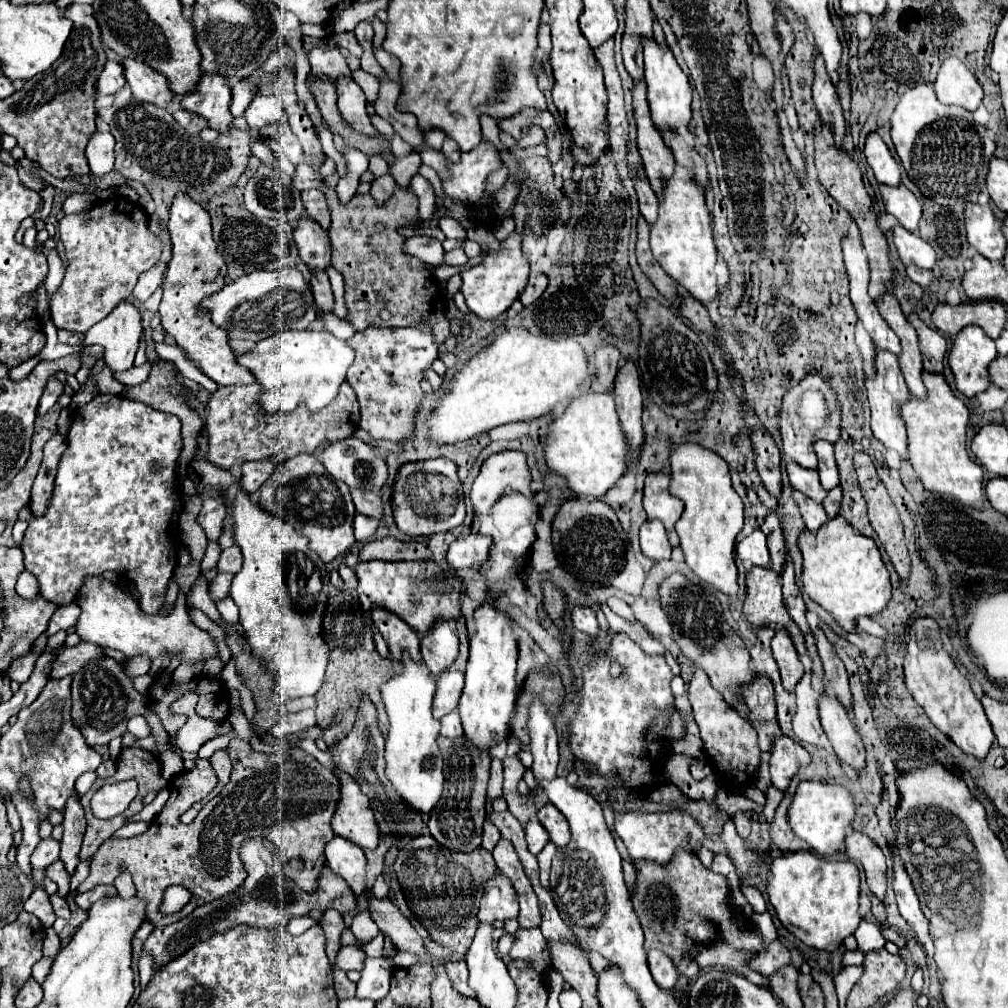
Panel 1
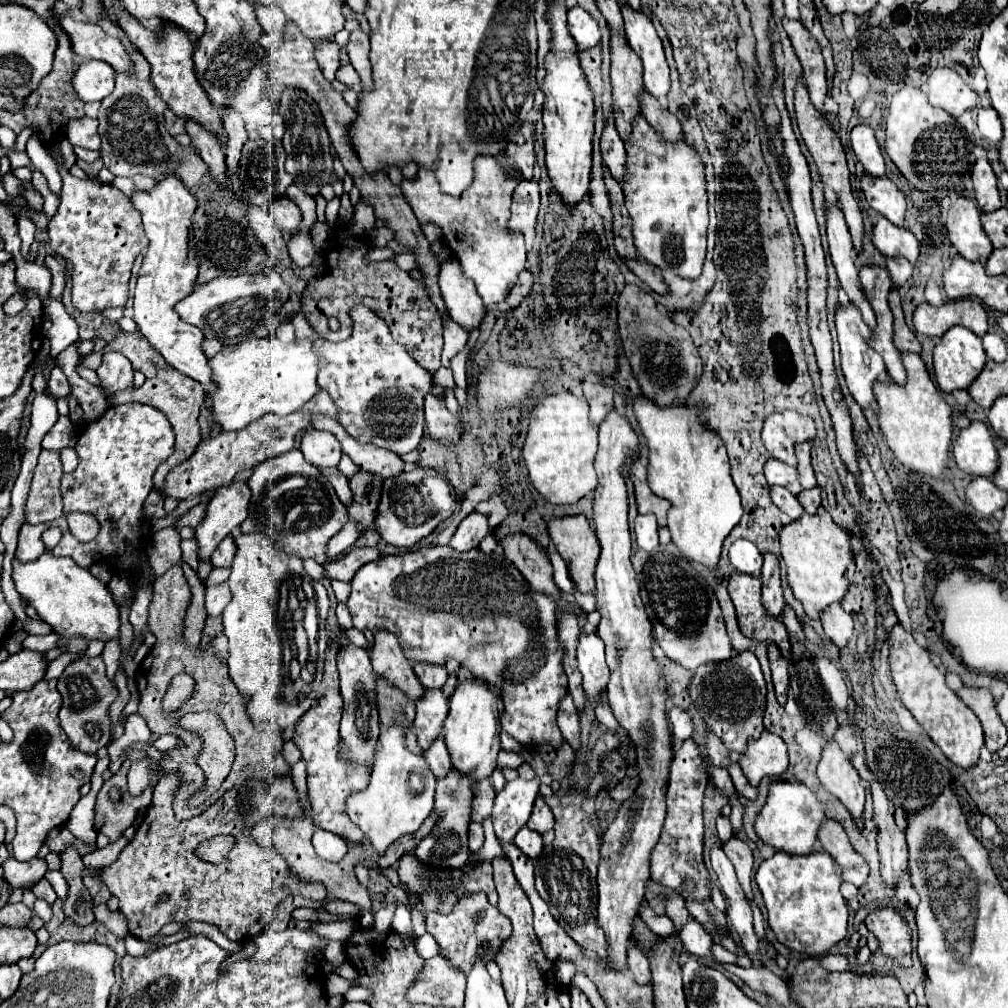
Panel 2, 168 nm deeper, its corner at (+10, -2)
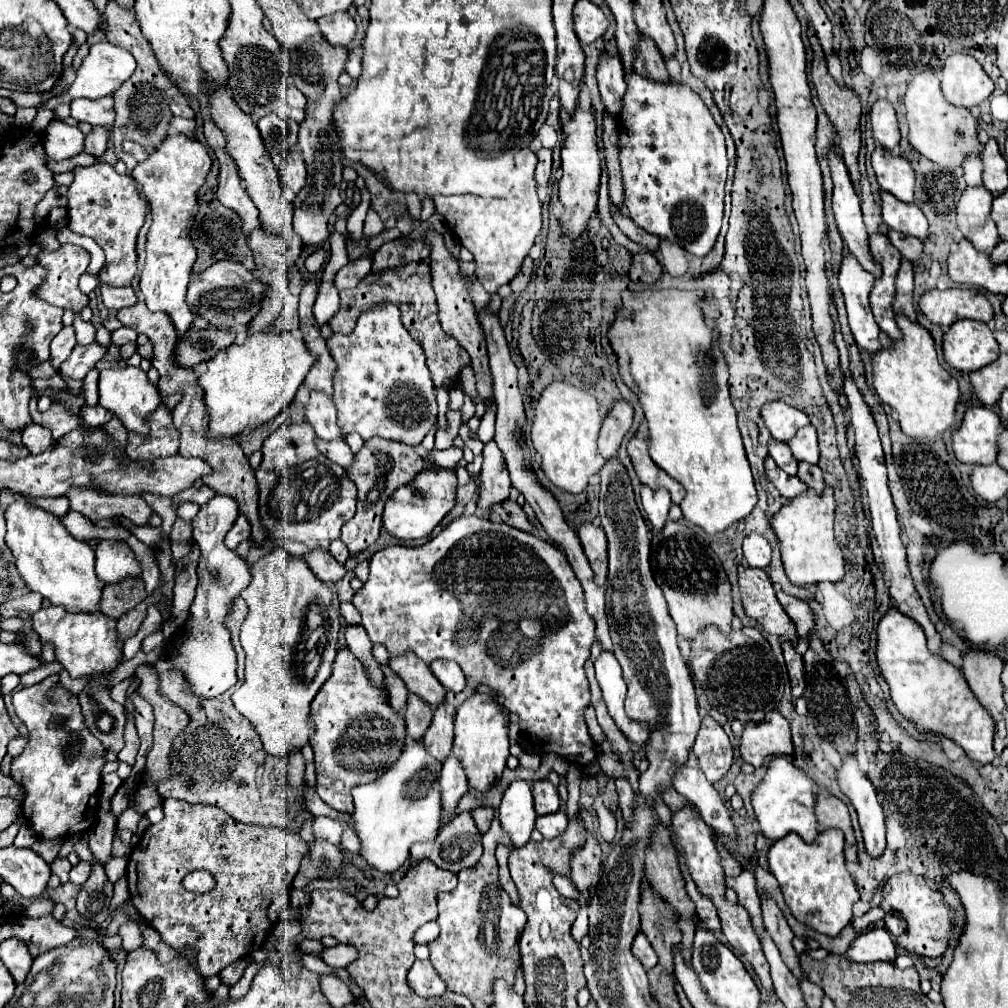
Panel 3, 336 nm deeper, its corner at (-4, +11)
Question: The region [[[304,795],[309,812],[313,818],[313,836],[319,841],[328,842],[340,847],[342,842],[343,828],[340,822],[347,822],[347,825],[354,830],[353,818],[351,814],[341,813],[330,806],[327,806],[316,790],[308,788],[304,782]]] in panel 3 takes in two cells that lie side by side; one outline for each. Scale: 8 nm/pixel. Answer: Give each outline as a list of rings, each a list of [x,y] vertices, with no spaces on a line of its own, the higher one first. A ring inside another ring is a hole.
[[[305,782],[303,786],[303,797],[306,800],[305,804],[307,804],[307,808],[309,808],[309,812],[311,812],[311,814],[314,816],[327,816],[329,818],[333,818],[334,820],[336,819],[339,822],[347,822],[347,825],[351,828],[351,830],[354,830],[355,824],[353,824],[351,814],[341,813],[333,808],[330,808],[330,806],[327,806],[327,804],[325,804],[325,802],[319,798],[316,790],[308,788]]]
[[[314,816],[312,826],[315,839],[340,847],[343,828],[338,820],[327,816]]]

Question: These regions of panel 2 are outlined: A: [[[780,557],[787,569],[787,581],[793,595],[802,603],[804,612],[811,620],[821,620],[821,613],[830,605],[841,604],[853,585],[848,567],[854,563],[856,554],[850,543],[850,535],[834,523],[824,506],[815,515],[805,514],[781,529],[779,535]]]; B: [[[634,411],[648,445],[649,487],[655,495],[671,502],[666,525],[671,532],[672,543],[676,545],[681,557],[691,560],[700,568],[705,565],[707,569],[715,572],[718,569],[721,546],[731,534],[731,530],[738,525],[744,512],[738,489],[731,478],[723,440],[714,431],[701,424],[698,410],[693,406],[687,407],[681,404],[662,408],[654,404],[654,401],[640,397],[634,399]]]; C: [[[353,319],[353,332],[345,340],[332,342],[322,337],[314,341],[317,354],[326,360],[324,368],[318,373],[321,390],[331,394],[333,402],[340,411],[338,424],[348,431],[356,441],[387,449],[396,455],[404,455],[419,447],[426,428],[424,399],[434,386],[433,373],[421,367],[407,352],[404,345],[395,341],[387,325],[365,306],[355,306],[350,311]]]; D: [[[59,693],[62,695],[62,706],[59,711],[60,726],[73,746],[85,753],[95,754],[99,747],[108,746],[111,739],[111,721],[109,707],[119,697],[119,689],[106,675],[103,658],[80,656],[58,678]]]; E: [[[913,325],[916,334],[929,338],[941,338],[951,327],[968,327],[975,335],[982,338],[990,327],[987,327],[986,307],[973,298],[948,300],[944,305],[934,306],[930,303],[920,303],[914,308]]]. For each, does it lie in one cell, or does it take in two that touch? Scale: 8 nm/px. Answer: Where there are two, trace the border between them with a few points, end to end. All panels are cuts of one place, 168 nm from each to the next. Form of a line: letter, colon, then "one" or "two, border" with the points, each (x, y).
A: one
B: one
C: one
D: one
E: one

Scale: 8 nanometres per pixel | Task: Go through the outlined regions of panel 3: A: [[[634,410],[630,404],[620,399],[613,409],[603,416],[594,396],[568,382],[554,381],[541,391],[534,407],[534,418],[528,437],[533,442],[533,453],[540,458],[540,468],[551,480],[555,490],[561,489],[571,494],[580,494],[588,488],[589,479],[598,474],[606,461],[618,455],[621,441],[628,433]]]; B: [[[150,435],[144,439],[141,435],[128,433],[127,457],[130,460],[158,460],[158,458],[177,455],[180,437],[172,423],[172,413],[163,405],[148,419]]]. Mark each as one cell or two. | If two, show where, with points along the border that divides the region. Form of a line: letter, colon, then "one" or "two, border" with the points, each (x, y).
A: two, border (604, 416), (598, 431), (597, 449), (606, 460)
B: one

